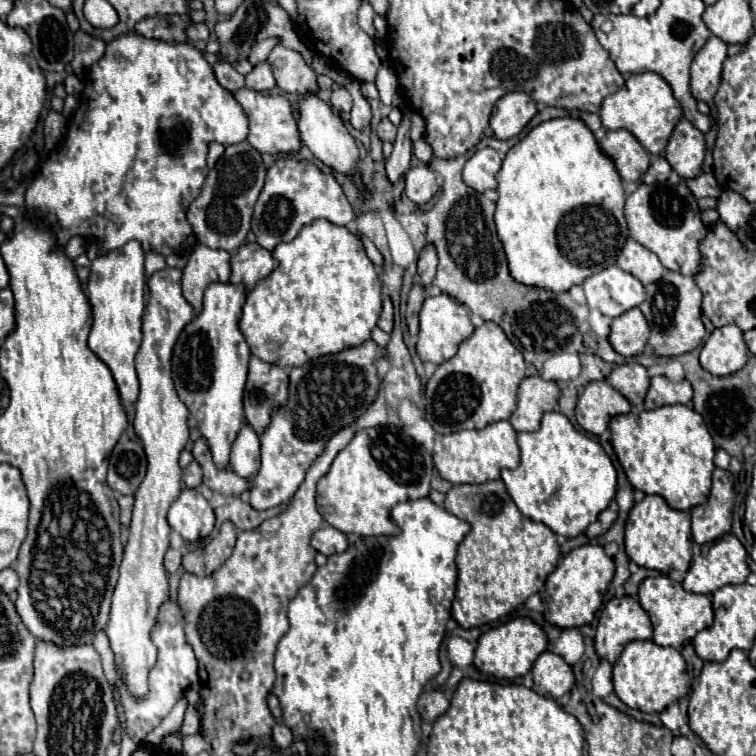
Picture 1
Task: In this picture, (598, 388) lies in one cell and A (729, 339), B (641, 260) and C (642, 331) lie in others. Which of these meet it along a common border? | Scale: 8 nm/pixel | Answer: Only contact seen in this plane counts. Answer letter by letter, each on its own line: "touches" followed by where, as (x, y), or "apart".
A: apart
B: apart
C: apart

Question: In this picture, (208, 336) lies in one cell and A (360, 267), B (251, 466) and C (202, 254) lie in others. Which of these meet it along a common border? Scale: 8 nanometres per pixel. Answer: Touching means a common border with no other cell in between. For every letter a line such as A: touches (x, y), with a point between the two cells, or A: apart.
A: touches (240, 329)
B: touches (232, 444)
C: touches (204, 291)

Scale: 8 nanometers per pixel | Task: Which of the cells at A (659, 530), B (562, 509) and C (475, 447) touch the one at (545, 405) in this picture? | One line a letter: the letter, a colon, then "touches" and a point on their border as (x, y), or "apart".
A: apart
B: touches (540, 422)
C: touches (512, 426)

